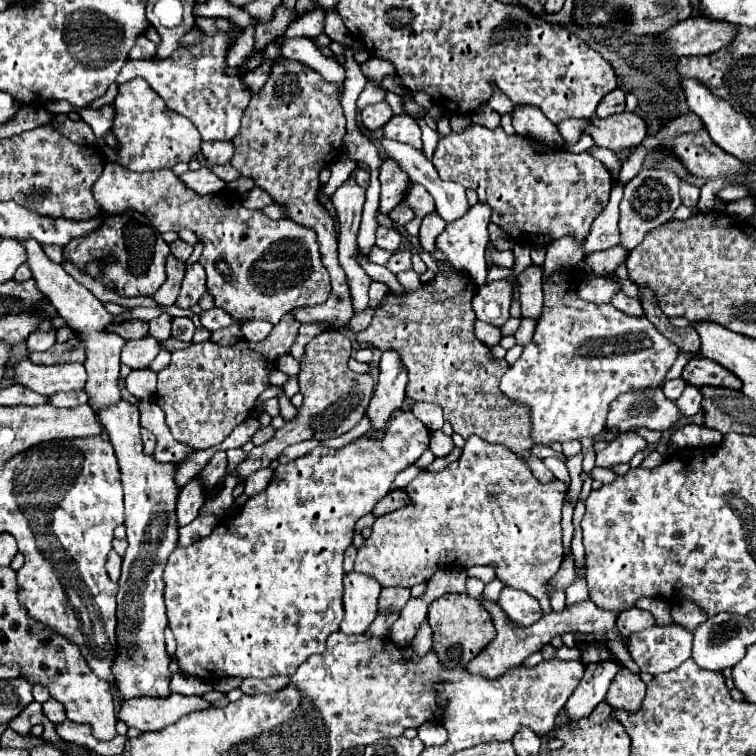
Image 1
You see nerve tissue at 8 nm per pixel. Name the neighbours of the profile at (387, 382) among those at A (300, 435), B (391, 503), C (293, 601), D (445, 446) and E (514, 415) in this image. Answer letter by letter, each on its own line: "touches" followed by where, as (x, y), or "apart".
A: touches (370, 397)
B: apart
C: touches (386, 429)
D: apart
E: touches (402, 366)

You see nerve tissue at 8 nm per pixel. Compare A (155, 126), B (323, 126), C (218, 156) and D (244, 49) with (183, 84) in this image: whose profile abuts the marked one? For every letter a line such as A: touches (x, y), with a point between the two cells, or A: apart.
A: touches (166, 103)
B: touches (241, 118)
C: touches (216, 140)
D: touches (226, 56)

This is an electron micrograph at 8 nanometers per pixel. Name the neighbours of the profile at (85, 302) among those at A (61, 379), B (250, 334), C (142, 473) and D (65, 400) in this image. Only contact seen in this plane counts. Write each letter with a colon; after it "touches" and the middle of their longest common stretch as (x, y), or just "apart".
A: touches (86, 375)
B: apart
C: touches (108, 405)
D: touches (86, 395)

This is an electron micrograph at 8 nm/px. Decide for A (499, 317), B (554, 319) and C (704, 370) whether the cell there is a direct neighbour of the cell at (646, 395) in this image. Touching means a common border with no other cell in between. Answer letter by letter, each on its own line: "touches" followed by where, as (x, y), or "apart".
A: apart
B: touches (621, 394)
C: apart

